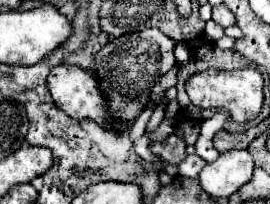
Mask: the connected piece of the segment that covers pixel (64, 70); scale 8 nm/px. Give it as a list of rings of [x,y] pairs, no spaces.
[[[70,64],[54,66],[48,74],[48,88],[54,104],[62,108],[68,116],[78,120],[90,118],[96,120],[102,128],[110,130],[106,104],[92,72]]]

